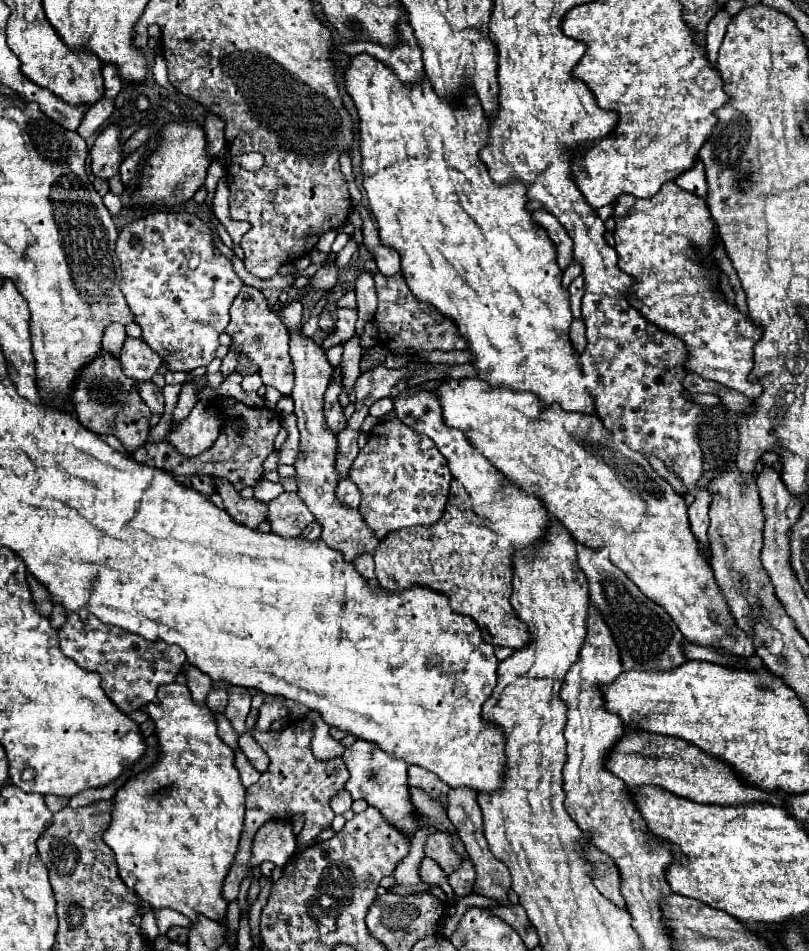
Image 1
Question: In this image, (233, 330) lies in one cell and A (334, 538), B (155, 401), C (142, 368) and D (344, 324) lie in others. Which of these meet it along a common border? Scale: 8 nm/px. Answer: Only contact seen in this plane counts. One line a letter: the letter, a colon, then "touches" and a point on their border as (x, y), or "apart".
A: touches (287, 350)
B: apart
C: apart
D: apart

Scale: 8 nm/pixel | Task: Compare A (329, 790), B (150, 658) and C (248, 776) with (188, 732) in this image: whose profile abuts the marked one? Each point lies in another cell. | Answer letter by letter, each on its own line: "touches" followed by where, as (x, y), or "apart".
A: touches (237, 848)
B: touches (157, 691)
C: touches (238, 771)

